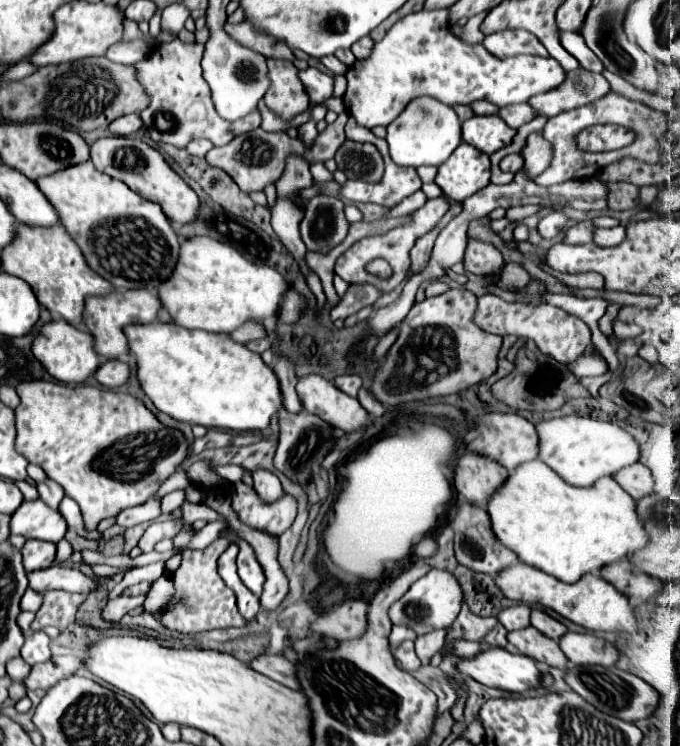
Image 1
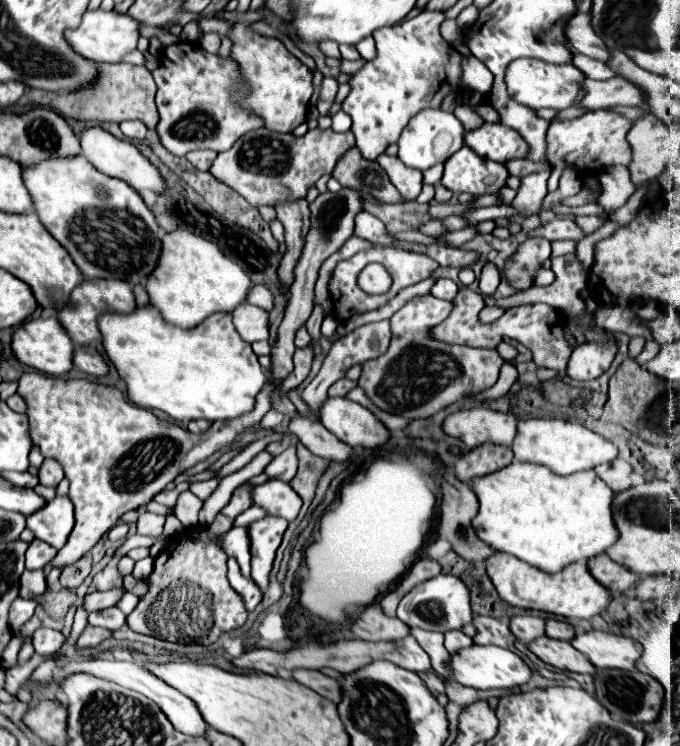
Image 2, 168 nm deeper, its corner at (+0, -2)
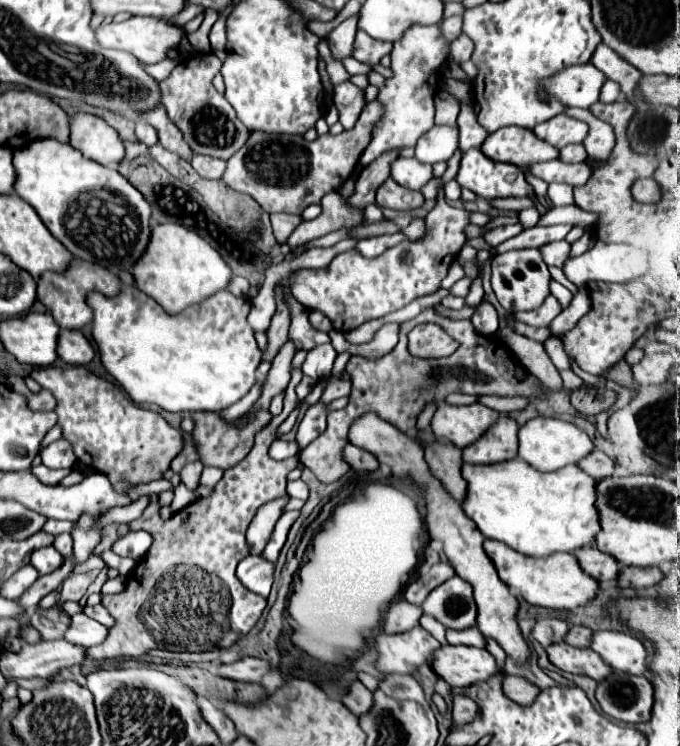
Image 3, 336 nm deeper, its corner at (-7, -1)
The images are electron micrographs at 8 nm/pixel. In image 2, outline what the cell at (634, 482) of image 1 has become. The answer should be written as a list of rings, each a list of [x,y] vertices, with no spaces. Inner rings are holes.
[[[614,459],[612,463],[604,463],[600,467],[594,467],[594,471],[596,475],[600,475],[604,483],[608,483],[608,487],[612,487],[614,493],[632,487],[632,481],[630,481],[632,467],[624,459]]]

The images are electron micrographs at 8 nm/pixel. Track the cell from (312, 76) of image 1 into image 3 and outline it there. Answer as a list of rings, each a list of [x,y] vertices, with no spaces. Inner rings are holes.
[[[341,82],[335,86],[333,92],[333,104],[339,110],[339,122],[345,128],[353,128],[353,124],[357,122],[361,110],[363,110],[363,90],[359,90],[355,84],[351,82]]]

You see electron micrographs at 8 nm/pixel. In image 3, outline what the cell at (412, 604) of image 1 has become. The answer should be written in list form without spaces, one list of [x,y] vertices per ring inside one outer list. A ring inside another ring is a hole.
[[[453,576],[451,580],[431,590],[421,604],[421,610],[423,614],[429,614],[439,620],[445,628],[465,630],[477,624],[471,586],[459,576]]]

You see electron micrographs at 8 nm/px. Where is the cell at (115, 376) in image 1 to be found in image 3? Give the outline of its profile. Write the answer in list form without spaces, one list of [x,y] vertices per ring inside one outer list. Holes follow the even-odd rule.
[[[61,330],[59,358],[71,366],[85,366],[93,360],[95,350],[79,330]]]

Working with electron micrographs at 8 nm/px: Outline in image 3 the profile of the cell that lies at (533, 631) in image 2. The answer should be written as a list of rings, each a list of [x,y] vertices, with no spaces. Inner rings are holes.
[[[539,618],[533,626],[533,638],[541,644],[541,646],[549,646],[549,644],[555,644],[559,640],[563,640],[563,636],[567,634],[569,630],[569,624],[563,622],[563,620],[557,620],[557,618]]]

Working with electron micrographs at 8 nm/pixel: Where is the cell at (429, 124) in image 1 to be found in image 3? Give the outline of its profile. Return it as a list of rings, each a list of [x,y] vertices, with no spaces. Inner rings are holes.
[[[433,126],[415,144],[415,158],[423,164],[447,162],[459,148],[459,130],[455,126]]]

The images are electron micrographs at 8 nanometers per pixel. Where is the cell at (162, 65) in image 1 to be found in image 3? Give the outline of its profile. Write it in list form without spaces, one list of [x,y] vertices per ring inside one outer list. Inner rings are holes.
[[[197,54],[181,60],[169,78],[165,78],[161,86],[161,104],[165,106],[173,124],[183,132],[185,142],[195,154],[207,154],[221,160],[227,160],[235,154],[249,138],[247,126],[237,118],[231,104],[225,100],[221,92],[215,90],[213,78],[221,70],[221,60],[215,54]]]

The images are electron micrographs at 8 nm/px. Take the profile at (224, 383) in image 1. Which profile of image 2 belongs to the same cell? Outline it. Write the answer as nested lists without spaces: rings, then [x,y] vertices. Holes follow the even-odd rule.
[[[138,305],[132,315],[100,317],[102,345],[124,379],[130,403],[160,409],[176,421],[234,419],[252,411],[256,395],[268,381],[256,353],[232,325],[232,313],[210,315],[204,323],[182,329],[166,323],[152,305]]]

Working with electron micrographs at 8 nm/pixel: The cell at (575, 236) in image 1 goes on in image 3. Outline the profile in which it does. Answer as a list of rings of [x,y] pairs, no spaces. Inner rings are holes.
[[[561,240],[561,242],[545,244],[541,250],[543,250],[543,260],[545,260],[549,266],[563,266],[565,260],[569,258],[571,244],[565,242],[565,240]]]

